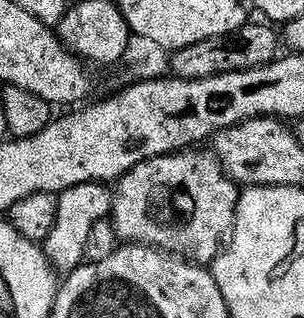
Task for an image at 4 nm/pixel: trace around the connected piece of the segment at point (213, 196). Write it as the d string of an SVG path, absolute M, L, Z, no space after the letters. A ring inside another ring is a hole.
M187 149L182 153L162 155L145 161L127 172L114 188L114 207L109 223L115 226L115 235L127 245L153 247L176 257L200 265L214 264L225 247L225 240L235 229L240 188L227 176L214 154L202 155L202 150Z

